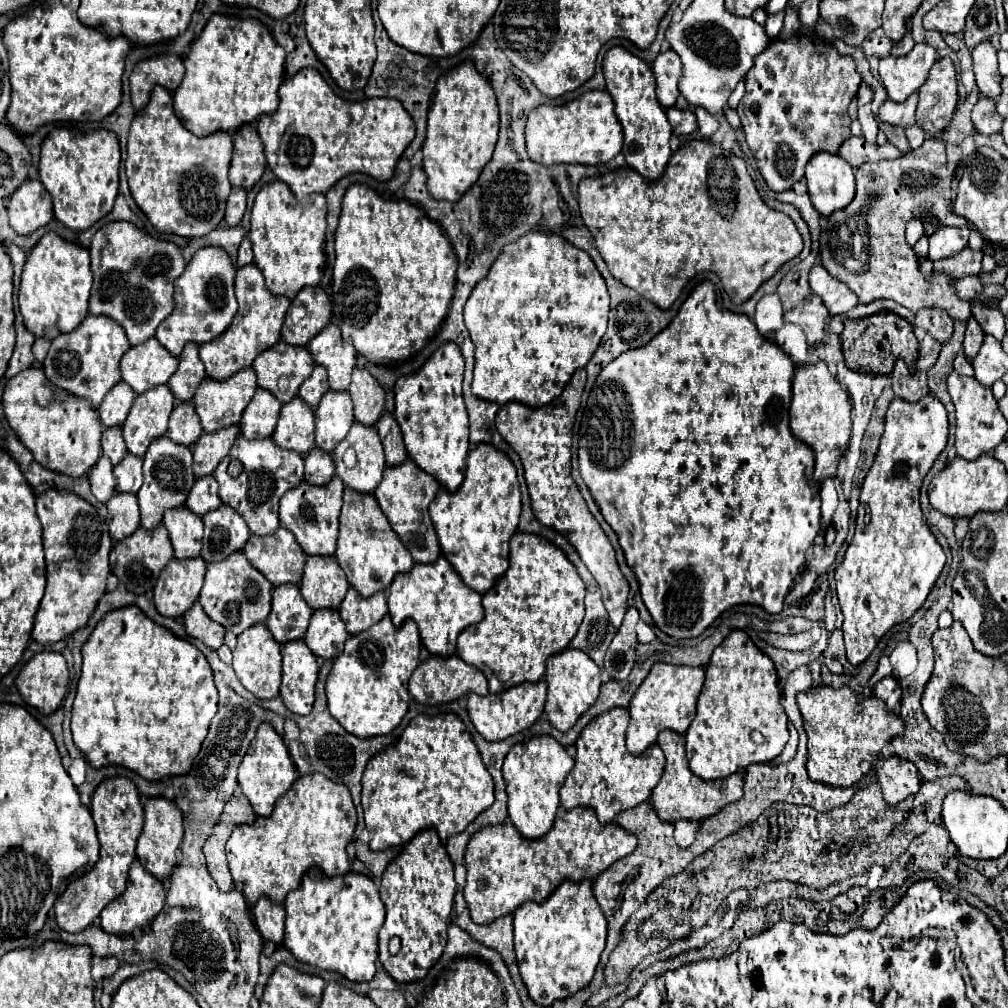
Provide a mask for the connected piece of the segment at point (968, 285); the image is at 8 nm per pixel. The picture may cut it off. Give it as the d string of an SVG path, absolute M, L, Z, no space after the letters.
M962 277L956 281L956 291L958 291L958 297L964 299L964 301L972 301L976 299L980 293L982 293L982 281L980 277Z

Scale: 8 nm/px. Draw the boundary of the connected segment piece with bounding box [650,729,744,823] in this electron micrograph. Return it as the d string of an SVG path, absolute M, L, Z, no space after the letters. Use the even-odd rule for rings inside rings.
M666 729L666 731L662 731L658 735L658 745L666 755L666 769L664 769L664 775L662 775L660 783L652 791L650 803L652 803L654 811L656 811L656 815L662 821L668 821L668 823L674 823L678 819L704 821L704 819L716 815L728 803L734 803L736 799L742 797L744 779L738 773L732 773L726 779L718 779L718 781L702 781L700 777L696 777L688 767L684 743L686 743L684 735L676 733L676 731L670 731L670 729Z

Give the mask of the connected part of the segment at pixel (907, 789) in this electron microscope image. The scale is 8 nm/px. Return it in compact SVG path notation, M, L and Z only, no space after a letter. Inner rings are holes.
M888 757L878 763L876 769L878 783L882 787L886 803L898 805L908 795L914 795L920 789L920 777L916 773L914 763L900 759L900 757Z

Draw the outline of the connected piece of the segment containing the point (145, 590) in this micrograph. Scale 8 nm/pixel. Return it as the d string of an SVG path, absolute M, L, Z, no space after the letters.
M158 525L152 531L140 527L134 535L114 545L114 549L110 551L110 569L128 587L128 591L136 595L150 595L160 571L168 565L172 557L174 557L174 551L172 551L172 543L164 525Z

